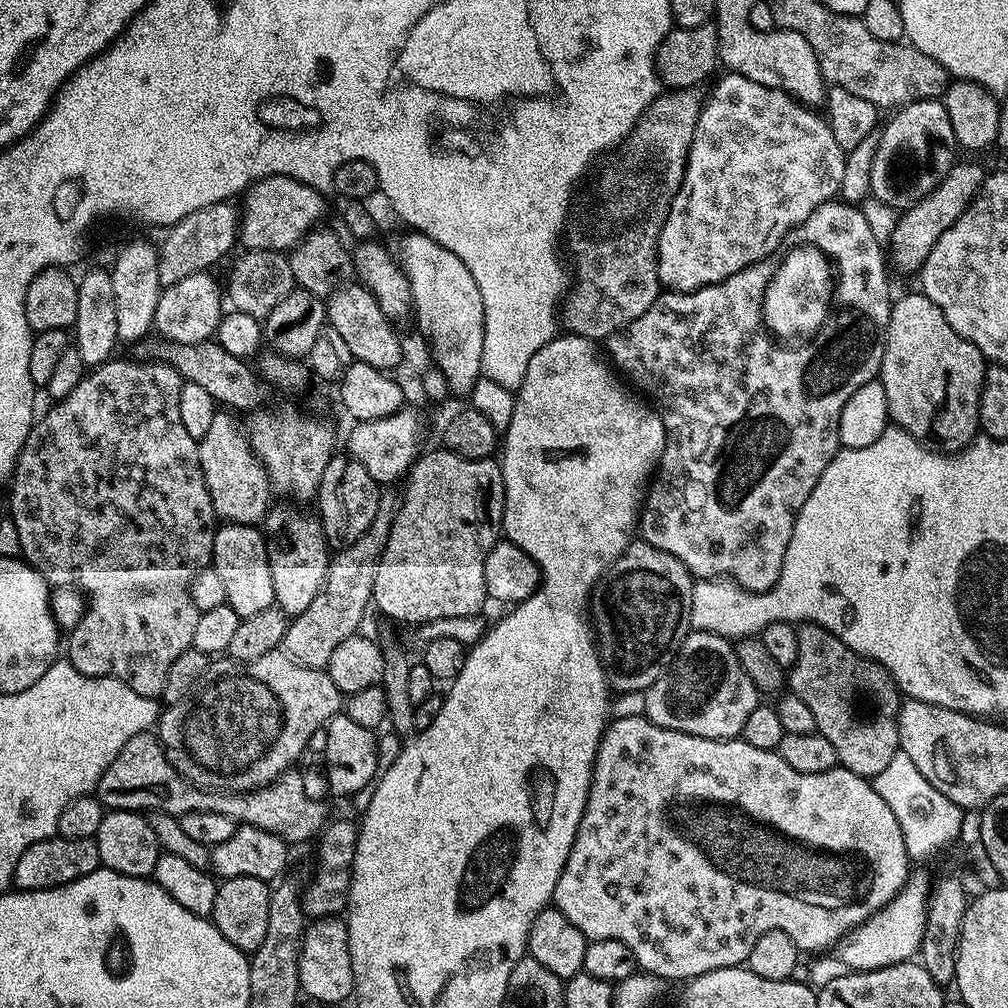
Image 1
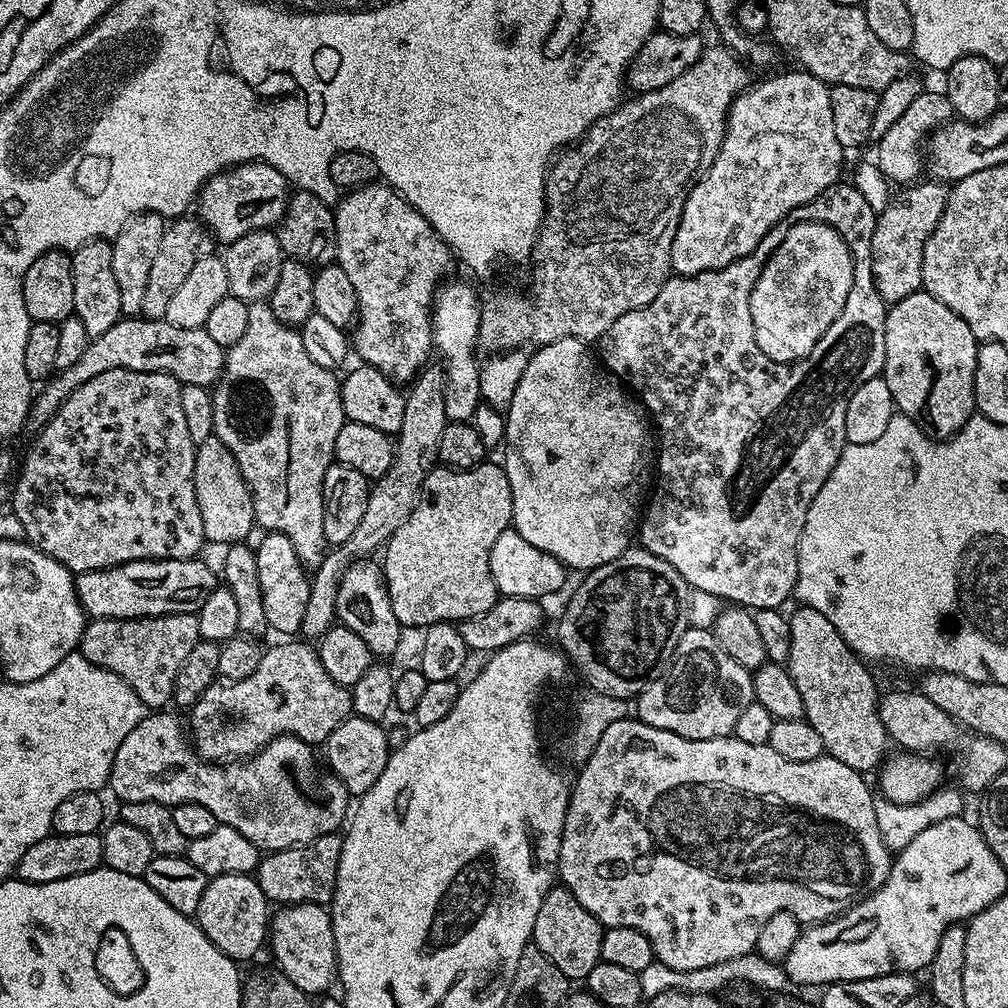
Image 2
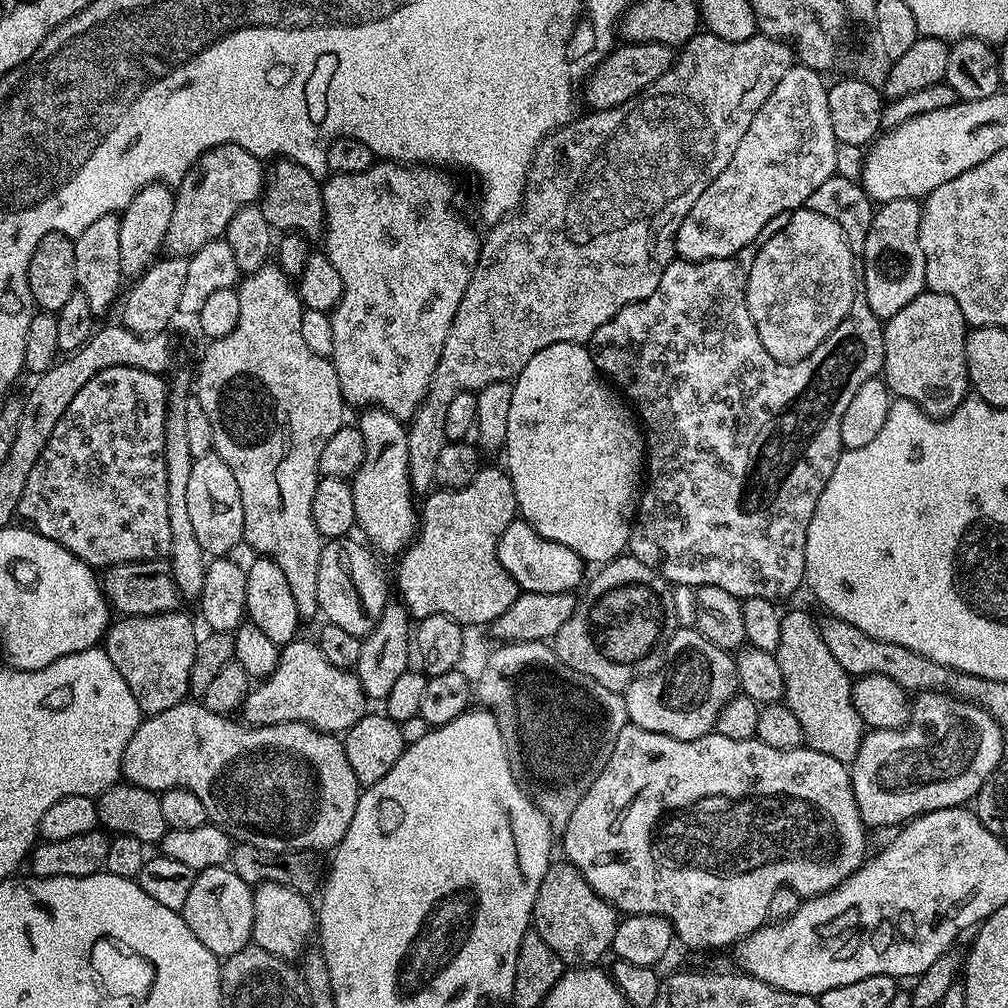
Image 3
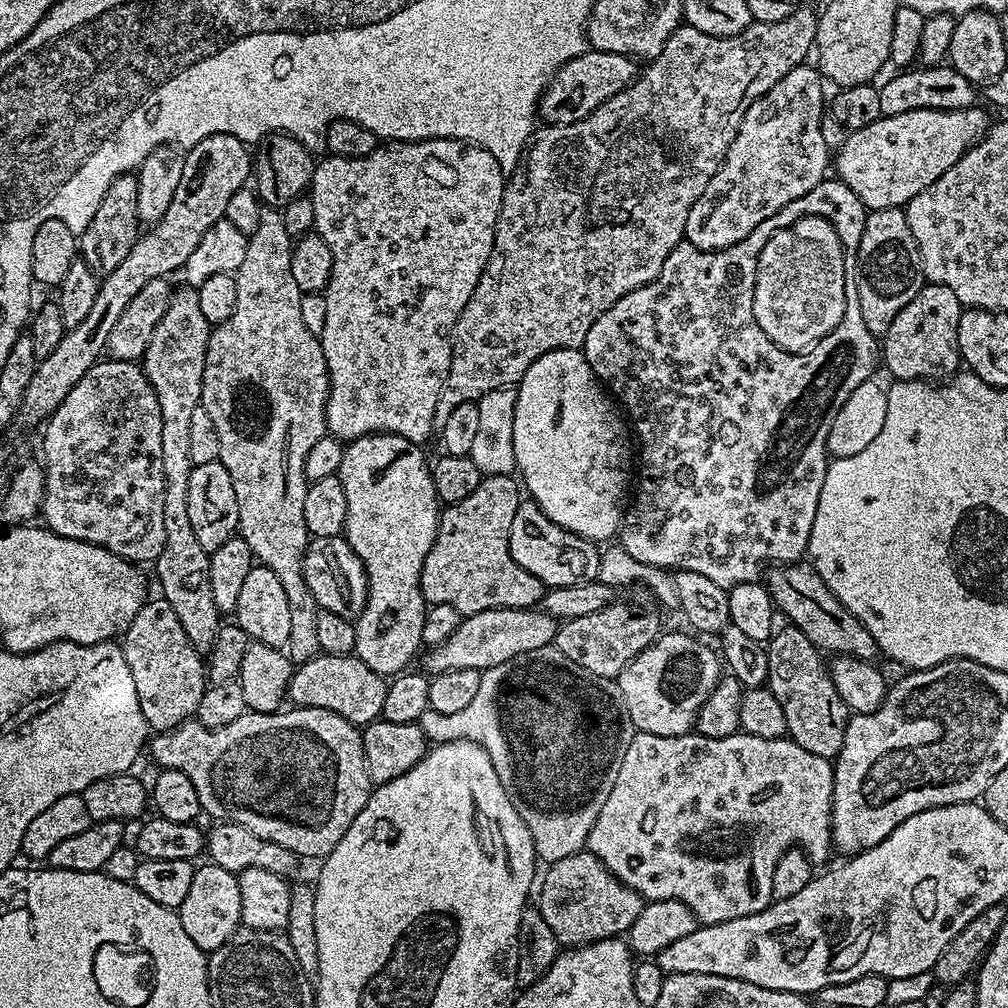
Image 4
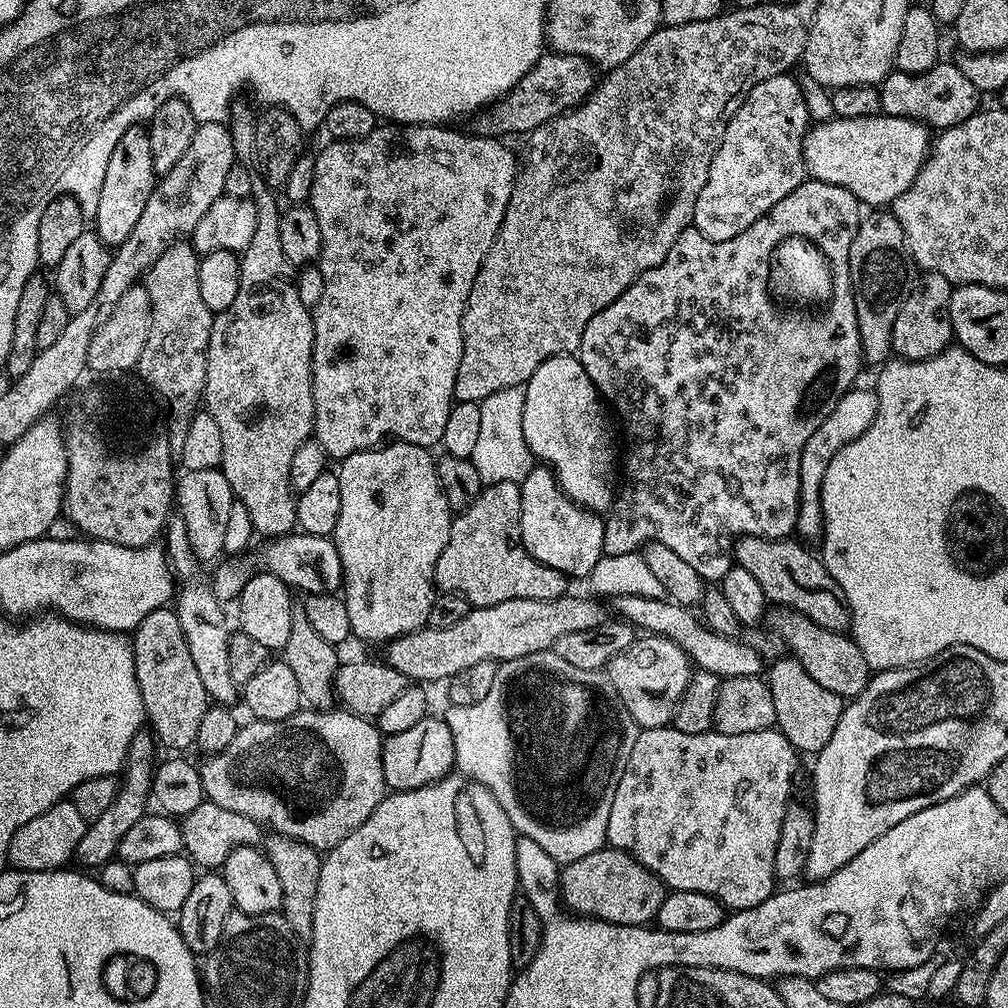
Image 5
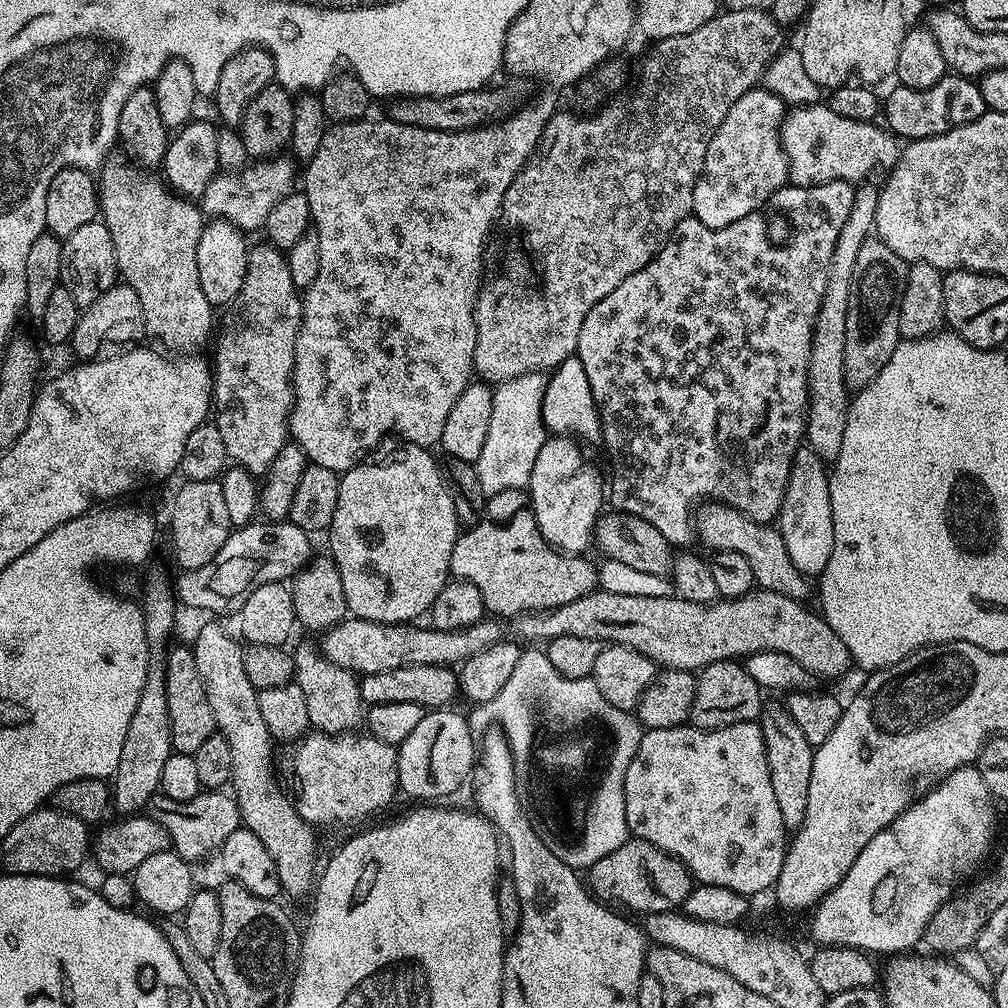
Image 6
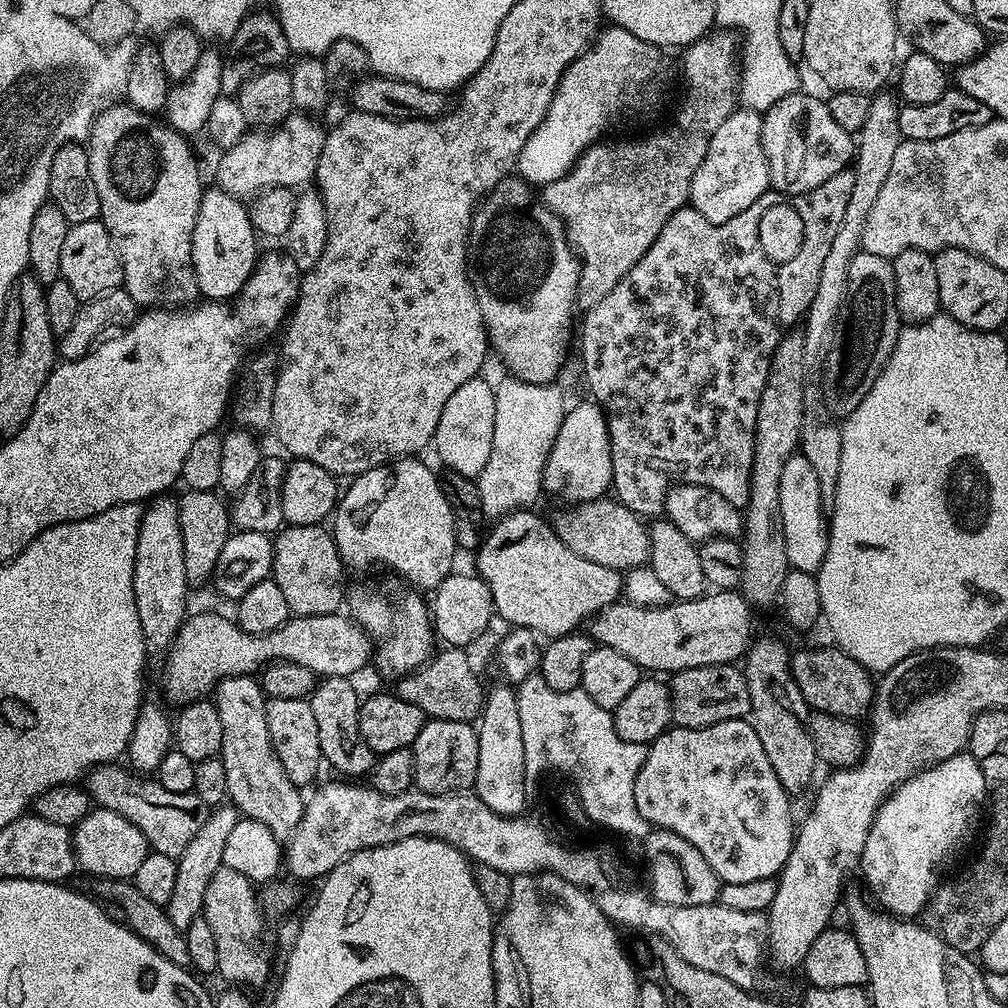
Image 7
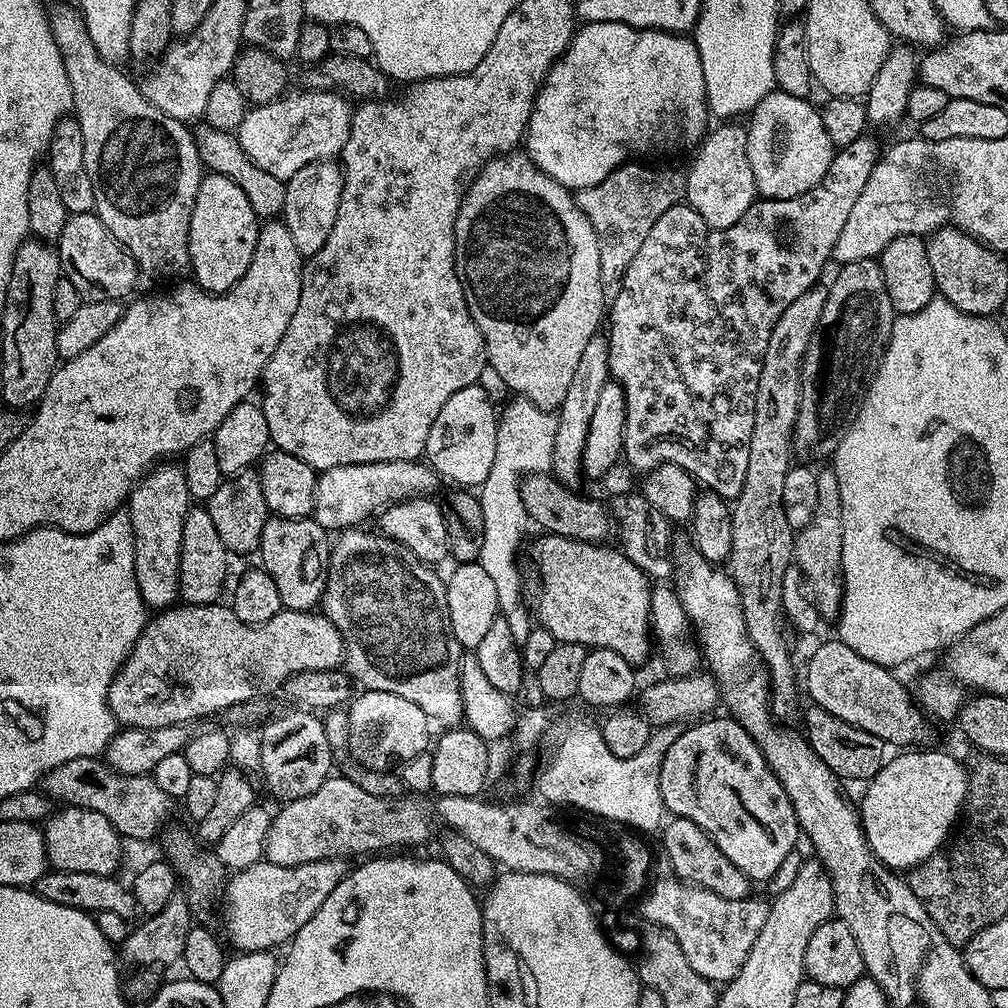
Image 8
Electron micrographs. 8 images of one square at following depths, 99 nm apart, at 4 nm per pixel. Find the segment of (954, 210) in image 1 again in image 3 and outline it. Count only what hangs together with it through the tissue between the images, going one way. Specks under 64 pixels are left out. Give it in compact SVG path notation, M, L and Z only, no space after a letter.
M898 198L880 204L873 211L870 234L866 234L862 253L862 259L864 259L864 296L862 296L862 300L876 315L876 319L881 322L894 318L894 314L898 314L898 310L902 310L902 306L906 306L906 302L910 302L918 293L925 291L926 258L922 254L922 246L918 242L918 222L920 221L921 207L920 200Z

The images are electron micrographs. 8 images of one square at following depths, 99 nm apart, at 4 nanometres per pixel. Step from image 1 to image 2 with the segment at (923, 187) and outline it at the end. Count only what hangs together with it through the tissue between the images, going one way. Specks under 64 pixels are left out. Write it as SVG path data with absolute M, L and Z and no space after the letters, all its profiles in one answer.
M926 90L918 94L918 98L914 98L910 107L899 116L898 122L894 122L894 126L890 126L890 130L886 130L886 134L882 134L875 145L874 163L882 170L884 179L893 185L900 184L899 186L908 186L919 181L922 176L922 149L928 137L949 123L953 116L952 104L943 91Z

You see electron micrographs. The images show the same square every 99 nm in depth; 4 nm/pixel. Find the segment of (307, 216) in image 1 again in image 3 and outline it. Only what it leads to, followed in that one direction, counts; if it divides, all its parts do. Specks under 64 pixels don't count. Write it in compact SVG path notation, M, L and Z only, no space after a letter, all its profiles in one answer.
M223 144L204 151L175 189L174 214L170 214L170 230L166 230L164 248L171 255L187 258L202 250L206 242L221 239L234 214L261 199L265 171L261 157L237 144Z

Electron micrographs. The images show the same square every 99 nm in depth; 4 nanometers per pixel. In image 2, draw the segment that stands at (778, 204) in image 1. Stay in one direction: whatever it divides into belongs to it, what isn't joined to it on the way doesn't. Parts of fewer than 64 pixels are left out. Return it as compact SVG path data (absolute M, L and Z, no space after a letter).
M803 70L772 76L760 85L749 87L736 97L724 126L724 141L707 172L688 192L674 246L670 250L672 271L678 276L693 276L706 270L730 266L738 258L750 254L766 230L770 230L786 214L810 203L822 190L841 179L840 167L846 150L834 134L834 114L830 111L829 85Z

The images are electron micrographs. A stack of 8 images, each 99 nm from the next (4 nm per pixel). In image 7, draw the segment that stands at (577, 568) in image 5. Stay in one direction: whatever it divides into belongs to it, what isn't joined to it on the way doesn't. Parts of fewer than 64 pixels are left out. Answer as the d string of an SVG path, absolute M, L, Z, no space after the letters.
M585 398L581 404L567 409L564 421L558 430L558 438L554 438L554 446L548 455L544 467L543 491L558 499L564 500L565 505L575 506L587 500L599 500L612 487L612 455L610 454L610 438L608 437L608 418L604 409L591 398Z

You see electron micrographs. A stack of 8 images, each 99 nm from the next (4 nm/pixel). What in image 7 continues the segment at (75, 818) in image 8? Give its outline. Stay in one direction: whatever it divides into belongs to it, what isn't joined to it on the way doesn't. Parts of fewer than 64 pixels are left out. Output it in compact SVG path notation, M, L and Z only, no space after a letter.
M93 807L86 818L82 818L71 829L71 833L79 871L89 872L92 878L132 880L138 874L138 866L142 866L150 851L148 839L144 837L142 830L138 830L134 822L126 822L126 818L122 818L122 814L114 810Z

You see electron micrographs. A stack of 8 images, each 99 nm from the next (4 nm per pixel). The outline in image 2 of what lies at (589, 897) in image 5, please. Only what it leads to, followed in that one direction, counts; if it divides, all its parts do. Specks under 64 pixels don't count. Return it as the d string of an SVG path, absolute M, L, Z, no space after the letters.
M553 886L549 888L546 898L542 898L542 906L538 910L538 918L534 918L534 930L530 940L538 950L542 950L542 954L546 954L546 958L550 958L550 962L554 962L554 966L558 966L558 970L562 970L562 974L566 974L570 982L584 982L587 981L590 970L594 970L596 963L601 960L604 930L604 925L574 899L568 888Z

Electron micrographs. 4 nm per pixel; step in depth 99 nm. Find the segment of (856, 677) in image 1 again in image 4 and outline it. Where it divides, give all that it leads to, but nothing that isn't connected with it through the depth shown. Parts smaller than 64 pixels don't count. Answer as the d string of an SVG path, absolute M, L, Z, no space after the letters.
M780 626L772 633L766 644L768 650L767 688L778 698L786 718L787 739L802 750L818 754L818 758L835 761L846 738L846 726L850 713L846 702L838 694L832 681L832 673L820 649L802 634L802 630L791 626Z

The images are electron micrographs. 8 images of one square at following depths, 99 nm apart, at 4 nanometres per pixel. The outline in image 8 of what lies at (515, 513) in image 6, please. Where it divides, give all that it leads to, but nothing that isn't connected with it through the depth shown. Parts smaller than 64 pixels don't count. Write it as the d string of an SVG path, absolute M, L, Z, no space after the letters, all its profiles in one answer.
M551 534L541 535L540 545L537 546L536 552L540 555L540 616L538 612L539 623L546 630L550 630L550 634L554 634L557 642L562 644L583 644L585 648L591 650L594 648L605 648L606 650L614 650L618 654L622 654L622 658L626 658L626 662L630 662L634 666L641 666L648 660L648 655L652 652L652 640L650 635L650 598L652 597L652 588L650 587L649 577L644 575L644 571L638 566L634 566L634 562L630 562L630 558L624 555L623 551L616 552L609 546L601 546L598 544L587 544L581 540L568 540L564 536L554 536Z

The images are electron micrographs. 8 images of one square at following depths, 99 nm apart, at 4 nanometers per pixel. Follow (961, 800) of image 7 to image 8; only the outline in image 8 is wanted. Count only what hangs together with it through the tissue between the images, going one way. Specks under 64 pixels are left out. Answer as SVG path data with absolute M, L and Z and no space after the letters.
M904 750L899 753L901 756L896 756L893 760L891 757L880 769L880 773L873 780L867 781L868 800L858 804L864 836L868 839L876 859L889 870L917 868L935 852L941 851L953 831L952 823L961 819L964 801L968 798L968 774L965 765L960 765L948 752L924 751L928 750Z

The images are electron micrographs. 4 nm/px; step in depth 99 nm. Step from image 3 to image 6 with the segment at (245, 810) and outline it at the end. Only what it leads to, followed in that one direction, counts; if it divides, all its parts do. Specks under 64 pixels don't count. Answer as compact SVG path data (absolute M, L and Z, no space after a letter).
M309 731L295 745L296 748L296 812L308 824L328 828L331 824L352 824L380 812L395 796L398 796L398 754L397 745L387 744L371 734L341 734L332 736L329 732Z

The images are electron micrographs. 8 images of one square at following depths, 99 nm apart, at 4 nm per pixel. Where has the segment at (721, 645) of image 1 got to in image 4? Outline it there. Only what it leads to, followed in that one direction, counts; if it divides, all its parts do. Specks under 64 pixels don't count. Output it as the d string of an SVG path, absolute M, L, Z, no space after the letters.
M665 631L660 639L642 650L642 654L634 657L619 674L622 698L636 732L659 736L689 735L695 729L702 706L720 681L722 660L717 649L707 648L702 641L695 640L700 638L684 632Z

